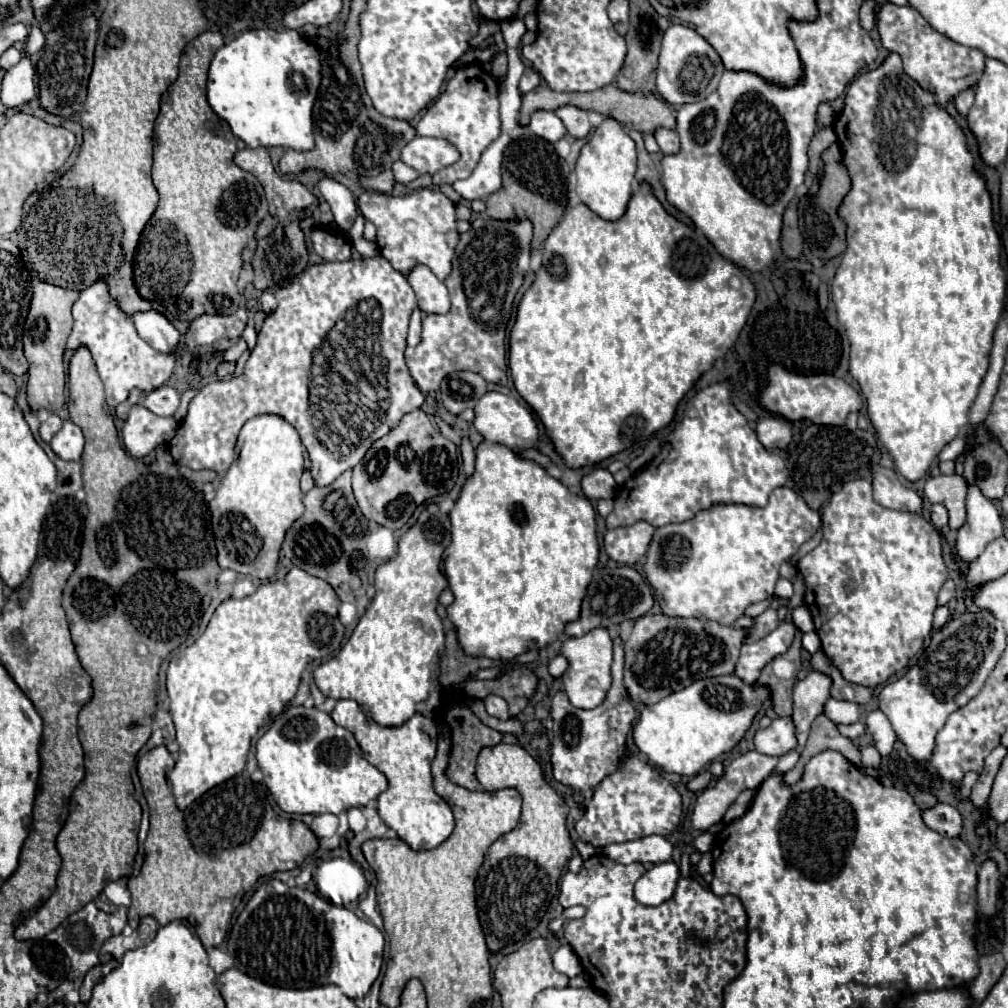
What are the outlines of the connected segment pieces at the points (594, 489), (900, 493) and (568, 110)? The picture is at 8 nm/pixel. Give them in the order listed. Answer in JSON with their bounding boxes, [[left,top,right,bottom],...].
[[581,469,617,501],[871,467,923,513],[555,105,591,139]]

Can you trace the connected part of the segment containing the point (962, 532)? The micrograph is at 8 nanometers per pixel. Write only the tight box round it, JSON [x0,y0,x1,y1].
[957,485,1003,563]

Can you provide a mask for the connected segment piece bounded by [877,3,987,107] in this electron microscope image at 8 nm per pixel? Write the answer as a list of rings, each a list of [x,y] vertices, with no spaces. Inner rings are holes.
[[[887,3],[877,13],[877,27],[883,47],[891,53],[897,53],[903,59],[903,71],[923,89],[933,93],[935,103],[939,107],[947,107],[953,97],[979,83],[981,71],[985,69],[985,53],[979,49],[959,45],[947,35],[939,35],[939,31],[935,31],[917,9],[909,5],[899,7]]]

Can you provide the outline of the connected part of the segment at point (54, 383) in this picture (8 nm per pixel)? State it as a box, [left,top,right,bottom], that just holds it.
[23,283,79,411]

